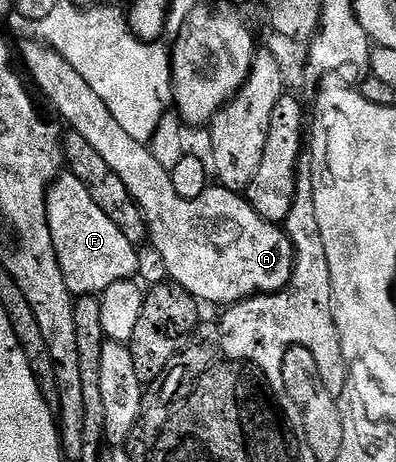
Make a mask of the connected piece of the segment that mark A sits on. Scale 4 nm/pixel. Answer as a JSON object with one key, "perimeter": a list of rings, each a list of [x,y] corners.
{"perimeter":[[[24,42],[18,46],[18,58],[27,77],[34,84],[36,81],[41,92],[52,101],[53,108],[72,125],[74,133],[85,138],[102,155],[102,160],[106,160],[106,164],[110,164],[110,168],[118,172],[118,180],[126,184],[130,196],[134,196],[144,214],[150,245],[162,254],[171,281],[190,292],[201,303],[217,302],[220,308],[255,298],[258,294],[276,294],[288,287],[294,265],[292,241],[277,223],[267,222],[262,216],[258,216],[251,201],[243,193],[212,184],[202,192],[202,196],[192,202],[178,196],[178,192],[174,192],[174,180],[170,171],[162,168],[158,160],[154,160],[151,149],[145,143],[134,140],[134,136],[129,136],[119,126],[110,108],[106,108],[106,103],[94,93],[94,88],[90,88],[90,84],[86,84],[86,80],[82,80],[78,72],[74,72],[74,67],[65,60],[57,47],[55,50],[44,42]]]}

